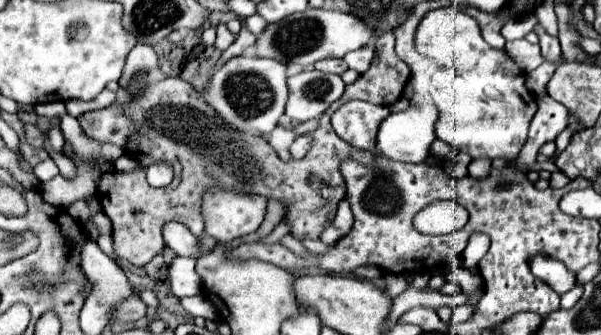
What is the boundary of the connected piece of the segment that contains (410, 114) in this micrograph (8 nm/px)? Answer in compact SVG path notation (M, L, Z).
M410 105L406 111L390 113L380 125L376 149L382 155L388 155L402 163L422 163L426 155L430 155L430 145L436 139L434 123L438 121L438 111L430 105Z

